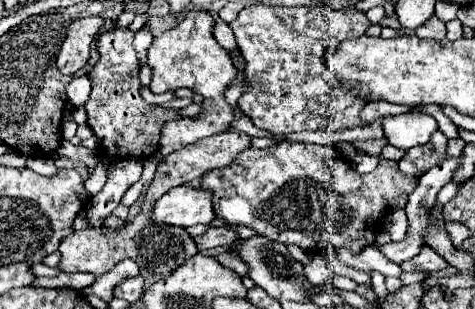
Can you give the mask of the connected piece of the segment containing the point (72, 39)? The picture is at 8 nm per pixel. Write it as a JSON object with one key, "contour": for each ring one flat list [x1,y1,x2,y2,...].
{"contour":[[87,16,77,20,73,26,69,26,65,44,61,46,61,52,57,56,57,68,63,74,77,72,89,62,91,42,99,32,99,26,103,24,105,20,101,16]]}

